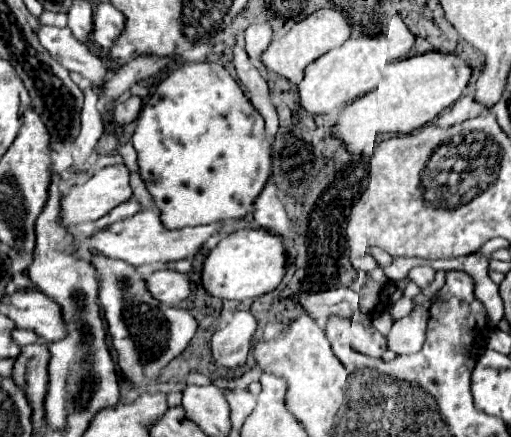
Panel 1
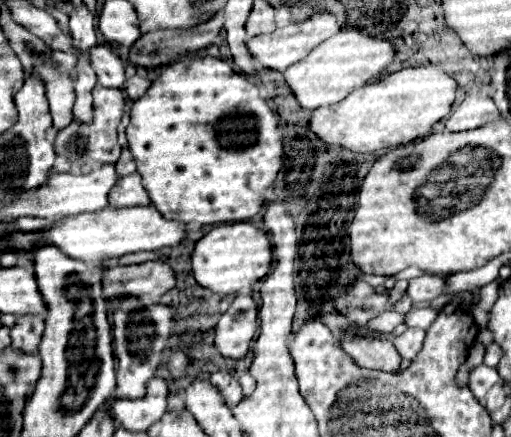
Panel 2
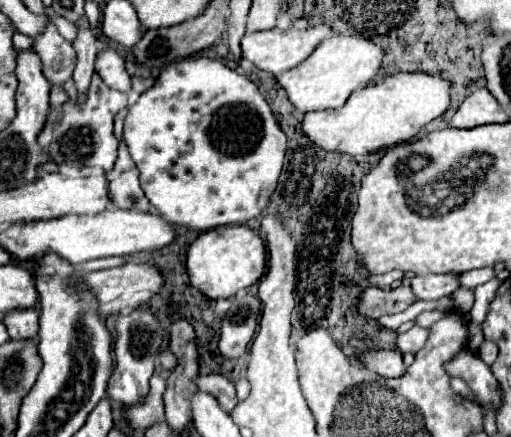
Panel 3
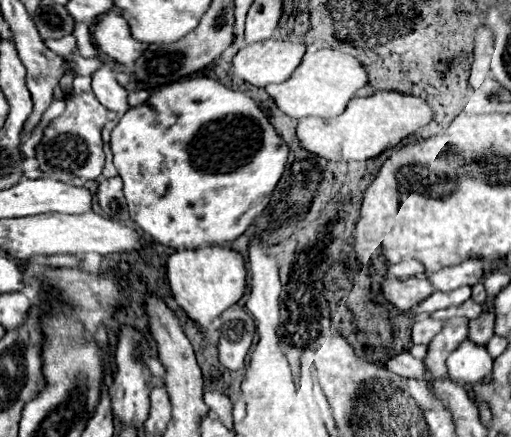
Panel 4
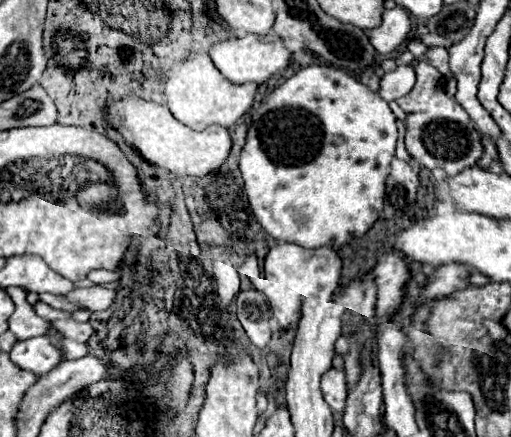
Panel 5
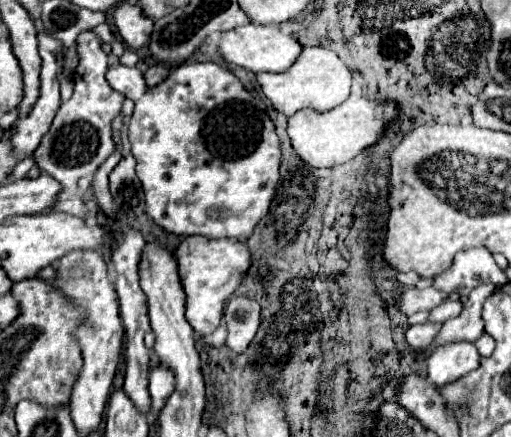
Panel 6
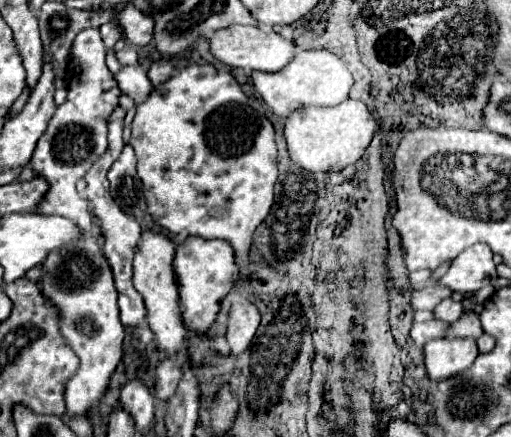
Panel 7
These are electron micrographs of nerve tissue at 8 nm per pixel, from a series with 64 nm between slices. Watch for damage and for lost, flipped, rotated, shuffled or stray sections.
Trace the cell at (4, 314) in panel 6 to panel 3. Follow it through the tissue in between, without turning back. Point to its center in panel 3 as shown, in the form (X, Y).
(22, 325)

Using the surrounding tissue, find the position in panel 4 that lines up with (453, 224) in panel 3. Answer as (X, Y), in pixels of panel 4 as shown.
(464, 212)

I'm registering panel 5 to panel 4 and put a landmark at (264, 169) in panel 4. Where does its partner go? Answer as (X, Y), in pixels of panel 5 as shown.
(256, 171)

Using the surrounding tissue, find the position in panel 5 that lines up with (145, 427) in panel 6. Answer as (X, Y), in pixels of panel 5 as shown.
(346, 421)

